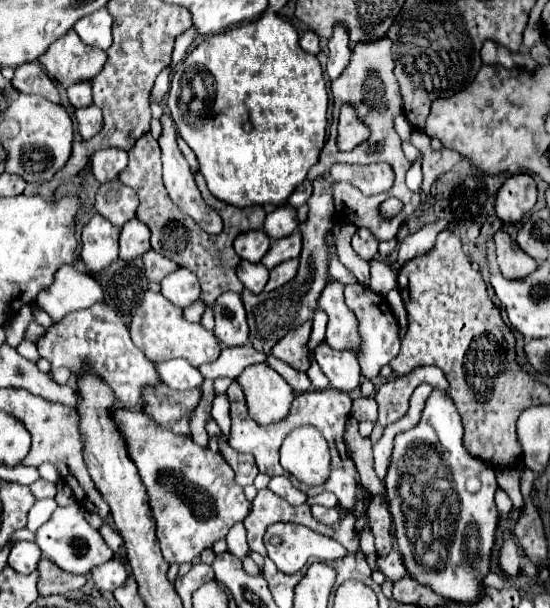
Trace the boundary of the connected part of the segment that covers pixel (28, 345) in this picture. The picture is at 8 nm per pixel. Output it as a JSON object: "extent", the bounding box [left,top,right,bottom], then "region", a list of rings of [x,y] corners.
{"extent":[16,341,40,361],"region":[[[22,341],[18,347],[16,347],[16,351],[24,357],[24,359],[30,359],[30,361],[38,361],[40,359],[40,355],[38,355],[38,347],[36,347],[36,343],[32,343],[32,341]]]}

